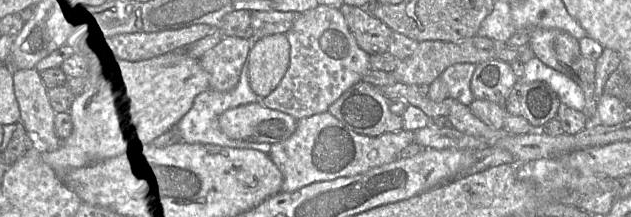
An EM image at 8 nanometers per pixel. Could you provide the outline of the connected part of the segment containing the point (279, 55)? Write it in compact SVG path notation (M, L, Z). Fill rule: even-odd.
M272 34L252 41L247 58L252 91L263 98L281 82L290 62L290 44L285 34Z

